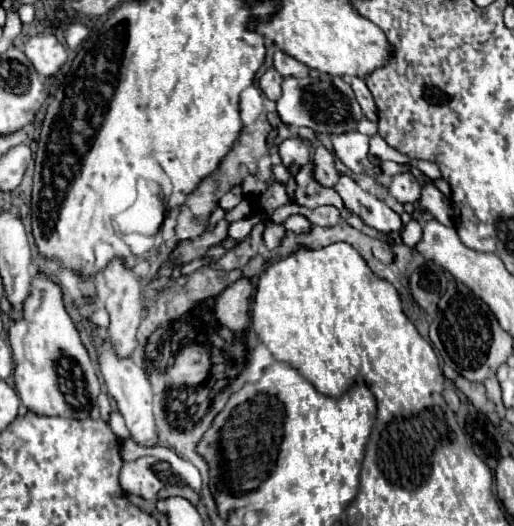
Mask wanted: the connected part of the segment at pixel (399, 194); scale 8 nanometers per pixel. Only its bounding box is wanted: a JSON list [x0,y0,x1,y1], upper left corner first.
[388,172,422,204]

